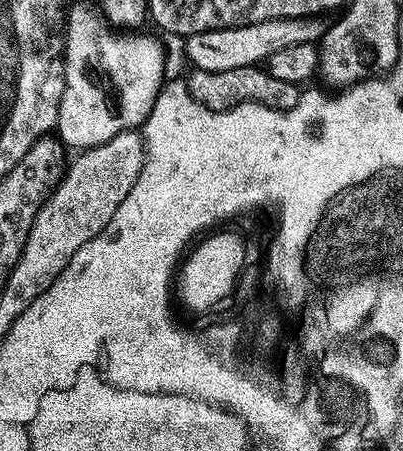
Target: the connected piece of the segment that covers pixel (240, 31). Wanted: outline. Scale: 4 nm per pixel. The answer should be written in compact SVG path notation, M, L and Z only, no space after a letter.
M321 16L306 18L272 18L246 26L232 26L191 34L185 38L185 57L198 70L227 72L230 68L247 68L258 65L279 48L291 48L295 44L320 43L327 29Z

